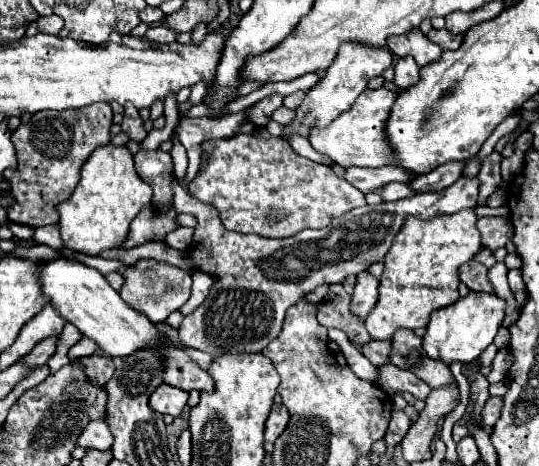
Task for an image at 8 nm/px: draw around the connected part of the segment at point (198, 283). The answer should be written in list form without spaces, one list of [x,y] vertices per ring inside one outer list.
[[[195,271],[193,273],[193,289],[191,289],[191,297],[189,301],[179,309],[183,315],[189,315],[191,311],[195,311],[203,301],[205,297],[209,295],[211,287],[217,283],[217,277],[211,275],[211,273],[205,273],[205,271]]]

